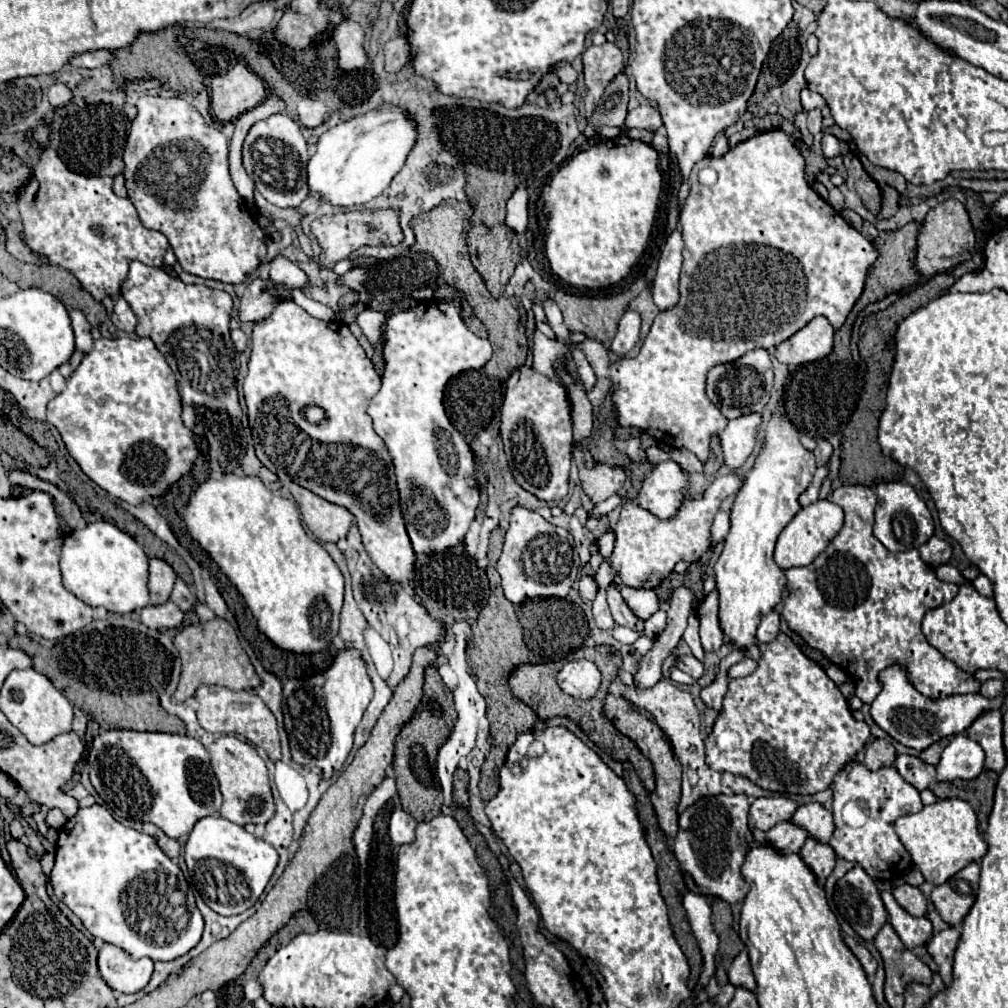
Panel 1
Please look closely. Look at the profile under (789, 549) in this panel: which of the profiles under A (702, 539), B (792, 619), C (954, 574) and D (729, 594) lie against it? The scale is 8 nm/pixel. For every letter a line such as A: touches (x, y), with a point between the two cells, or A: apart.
A: apart
B: touches (830, 542)
C: apart
D: touches (777, 539)

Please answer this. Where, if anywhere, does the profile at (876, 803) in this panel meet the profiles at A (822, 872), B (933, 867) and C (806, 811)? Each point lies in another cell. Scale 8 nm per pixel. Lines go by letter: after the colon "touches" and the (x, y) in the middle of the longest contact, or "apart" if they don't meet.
A: touches (832, 849)
B: touches (899, 837)
C: touches (833, 822)

